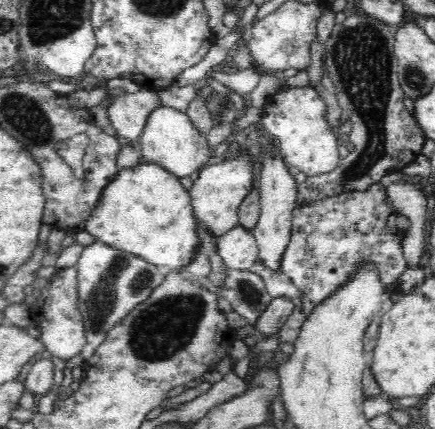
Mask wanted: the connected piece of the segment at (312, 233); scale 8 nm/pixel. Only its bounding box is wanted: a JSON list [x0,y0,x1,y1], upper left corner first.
[278,183,408,304]

